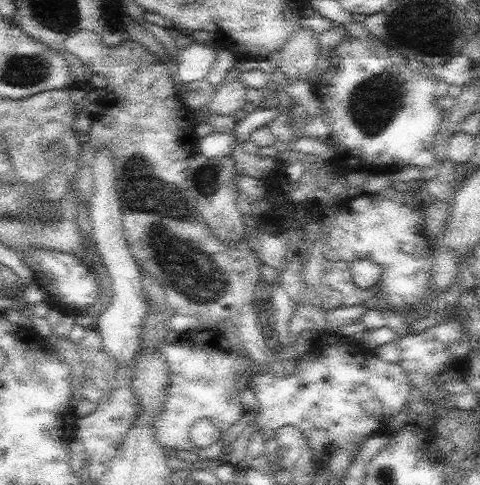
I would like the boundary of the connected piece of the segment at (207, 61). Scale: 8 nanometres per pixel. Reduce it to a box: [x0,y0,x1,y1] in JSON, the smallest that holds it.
[179,44,217,82]

